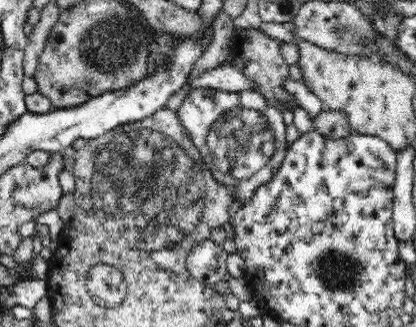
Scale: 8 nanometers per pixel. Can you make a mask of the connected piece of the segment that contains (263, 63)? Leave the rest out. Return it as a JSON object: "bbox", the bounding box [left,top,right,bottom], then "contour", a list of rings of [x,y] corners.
{"bbox":[226,29,299,111],"contour":[[[245,29],[245,30],[234,30],[232,35],[232,43],[230,53],[227,56],[226,64],[236,63],[236,57],[242,59],[242,67],[239,70],[250,80],[253,81],[255,89],[260,92],[265,98],[273,99],[281,105],[283,111],[293,111],[298,105],[299,101],[296,96],[292,95],[286,87],[284,87],[284,81],[290,78],[288,73],[289,65],[282,57],[280,52],[280,46],[283,44],[278,39],[272,39],[259,29]]]}

